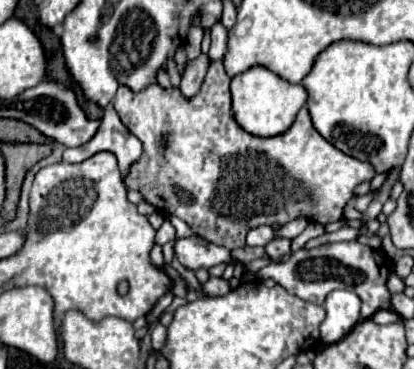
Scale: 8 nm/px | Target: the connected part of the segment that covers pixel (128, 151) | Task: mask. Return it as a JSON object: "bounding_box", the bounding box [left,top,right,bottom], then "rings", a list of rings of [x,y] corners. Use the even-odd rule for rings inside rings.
{"bounding_box":[63,104,143,178],"rings":[[[113,104],[105,108],[105,116],[101,120],[101,126],[93,140],[79,148],[65,148],[63,162],[83,162],[91,158],[97,152],[113,152],[121,170],[121,178],[129,174],[129,168],[133,162],[137,162],[143,154],[141,142],[127,130],[127,126],[119,120],[119,114],[115,112]]]}

